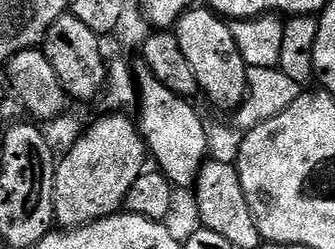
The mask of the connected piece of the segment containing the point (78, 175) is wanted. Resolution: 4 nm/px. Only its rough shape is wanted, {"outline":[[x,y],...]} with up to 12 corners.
{"outline":[[108,112],[56,163],[67,231],[117,213],[150,155]]}

